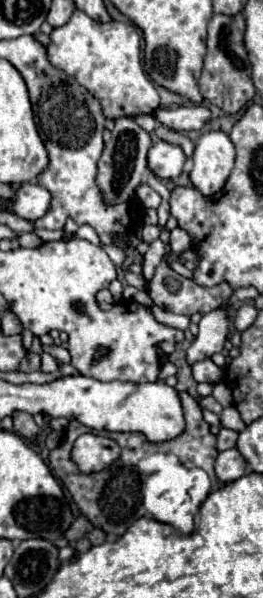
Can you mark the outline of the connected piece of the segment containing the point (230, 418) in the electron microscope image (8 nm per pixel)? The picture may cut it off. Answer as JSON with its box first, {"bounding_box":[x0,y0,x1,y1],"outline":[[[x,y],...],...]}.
{"bounding_box":[220,407,246,431],"outline":[[[226,407],[222,413],[220,413],[220,421],[222,421],[222,427],[226,429],[232,429],[232,431],[244,431],[246,425],[244,421],[240,419],[240,413],[236,411],[236,407]]]}

